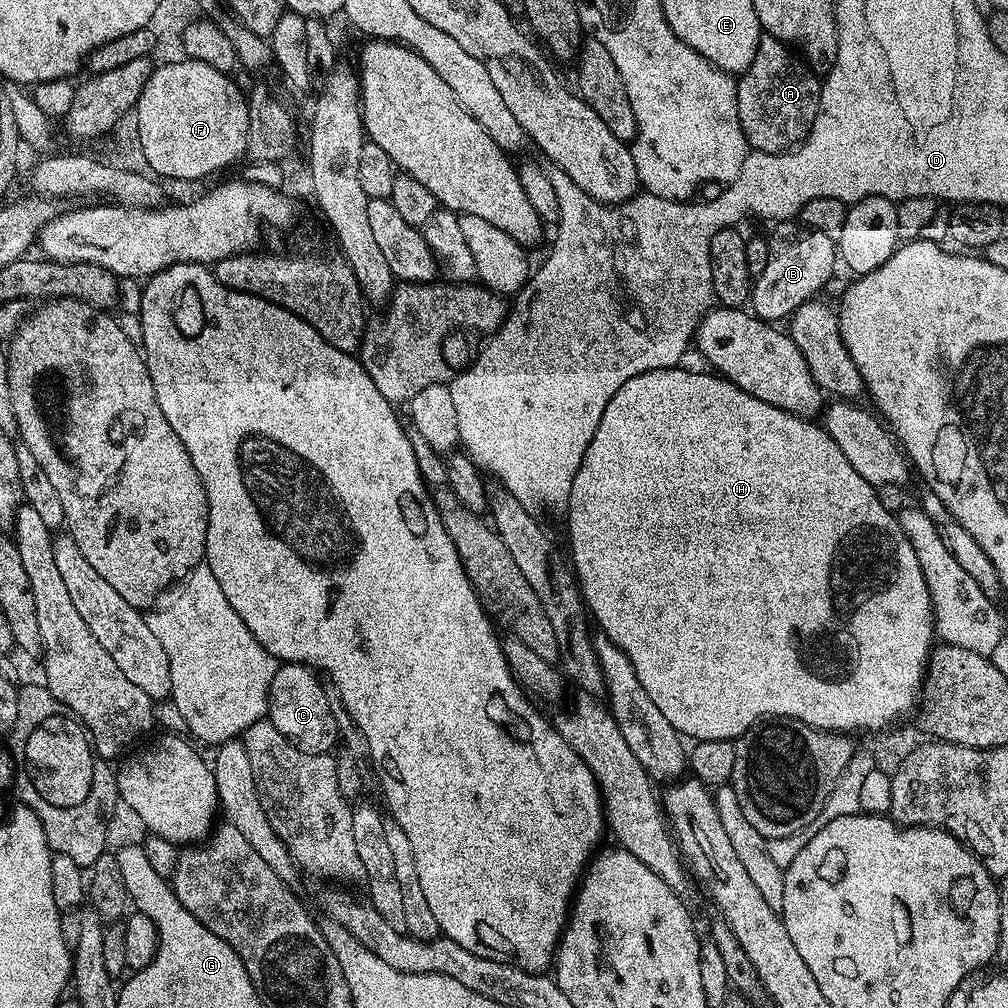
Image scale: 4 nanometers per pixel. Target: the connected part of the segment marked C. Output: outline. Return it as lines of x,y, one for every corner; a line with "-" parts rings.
284,662
277,667
268,691
267,719
284,739
306,754
328,754
337,747
336,718
331,713
325,685
321,677
307,664

